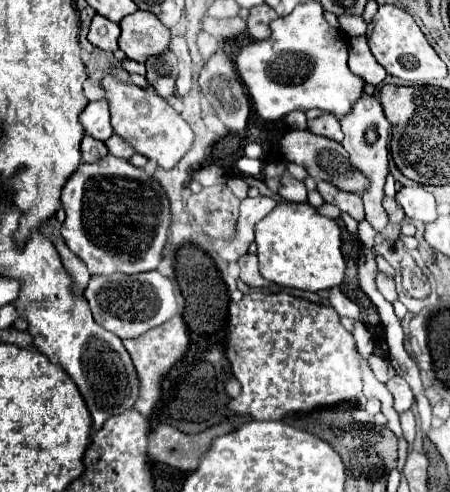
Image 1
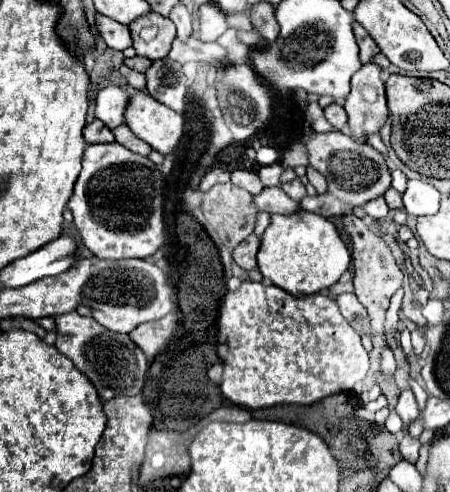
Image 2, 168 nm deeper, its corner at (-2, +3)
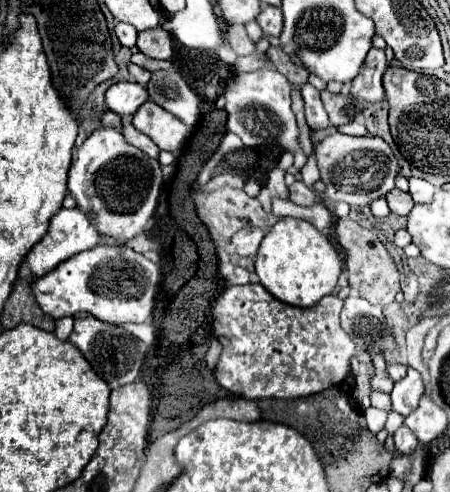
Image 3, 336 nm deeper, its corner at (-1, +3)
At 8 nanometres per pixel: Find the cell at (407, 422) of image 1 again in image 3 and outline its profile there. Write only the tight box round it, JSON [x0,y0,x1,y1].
[390,368,424,416]

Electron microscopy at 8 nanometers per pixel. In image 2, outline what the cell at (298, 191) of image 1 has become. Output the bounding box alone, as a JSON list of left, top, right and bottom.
[281,178,307,200]

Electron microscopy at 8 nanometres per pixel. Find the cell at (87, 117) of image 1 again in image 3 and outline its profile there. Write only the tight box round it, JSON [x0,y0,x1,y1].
[106,82,146,118]

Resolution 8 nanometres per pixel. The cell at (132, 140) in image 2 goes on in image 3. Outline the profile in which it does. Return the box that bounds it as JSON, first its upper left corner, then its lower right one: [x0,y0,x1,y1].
[122,118,160,158]

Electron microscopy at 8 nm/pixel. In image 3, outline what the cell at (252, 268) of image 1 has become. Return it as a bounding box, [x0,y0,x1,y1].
[232,228,264,258]

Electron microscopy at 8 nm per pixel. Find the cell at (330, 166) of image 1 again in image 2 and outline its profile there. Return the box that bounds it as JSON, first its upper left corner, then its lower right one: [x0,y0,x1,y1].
[299,130,391,218]

